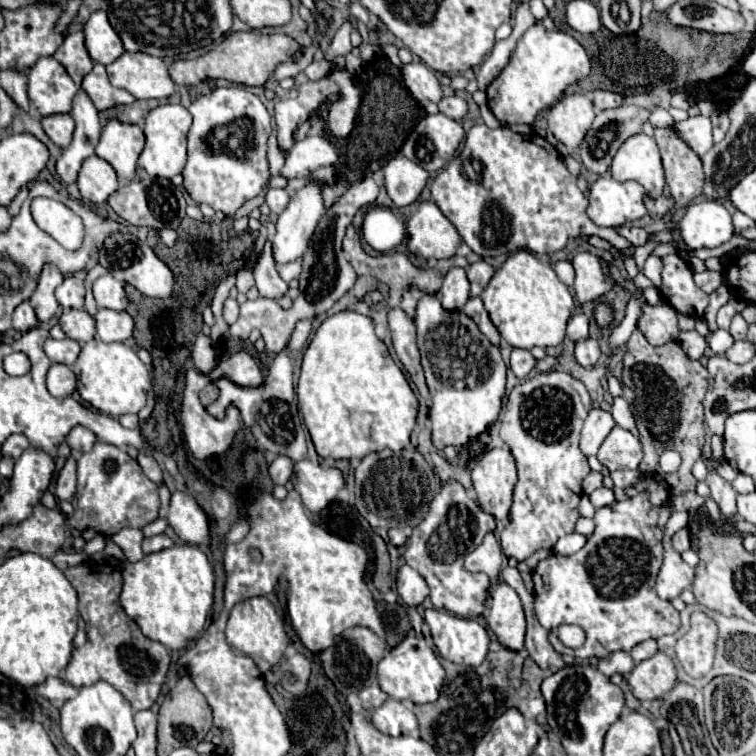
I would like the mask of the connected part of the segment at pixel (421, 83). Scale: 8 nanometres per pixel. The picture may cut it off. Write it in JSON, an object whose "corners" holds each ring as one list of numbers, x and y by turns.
{"corners":[[408,63,402,67,404,83,414,99,418,101,434,101,442,99,442,85,436,79,434,71,428,69,424,63]]}

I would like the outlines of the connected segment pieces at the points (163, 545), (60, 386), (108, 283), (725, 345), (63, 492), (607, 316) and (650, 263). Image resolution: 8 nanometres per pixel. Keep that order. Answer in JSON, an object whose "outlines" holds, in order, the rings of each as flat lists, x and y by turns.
{"outlines":[[[164,533,156,535,156,537,150,537,150,539,144,539,144,543,142,543,142,551,146,555,162,551,162,549,168,549,168,547,174,547,174,541,168,535,164,535]],[[54,363,54,365,48,369,46,385,48,385,48,391,50,391,54,397,64,399,64,397,70,397,70,395,76,391,76,375,72,373,70,367,60,365,60,363]],[[110,273,98,277,94,281,92,289,94,289,94,299,96,299,98,307,114,309,114,311,122,311,128,307,124,285,120,281,116,281]],[[718,329,718,331,714,331,714,333,708,335,708,345,710,345,710,349,712,349,716,355,726,353,726,349,730,349,732,343,734,343,732,335,730,335,728,331,724,331,724,329]],[[68,457,56,479,56,497,60,501,70,501,74,493,76,493,76,461,74,457]],[[598,303,594,309,594,317,599,327,608,327,613,320,613,313,608,303]],[[650,255,650,257,646,259,644,273,646,273,646,277,650,277,650,279,654,281,656,287,660,285,660,271,662,271,662,259,656,257,656,255]]]}

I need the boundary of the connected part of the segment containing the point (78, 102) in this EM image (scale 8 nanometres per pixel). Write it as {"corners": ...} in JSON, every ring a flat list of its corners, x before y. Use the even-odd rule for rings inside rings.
{"corners":[[82,89,78,91,78,95,74,99,74,109,70,115,76,123,76,131,74,131,72,143,64,149,64,153,56,161,56,175,64,185,70,185,76,181,82,161,86,157,94,155,94,147,100,137,98,111]]}

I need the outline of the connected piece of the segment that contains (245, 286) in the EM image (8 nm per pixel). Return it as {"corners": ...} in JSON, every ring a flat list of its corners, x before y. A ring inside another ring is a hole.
{"corners":[[242,269,236,275,236,287,240,293,248,293,250,287,254,287,254,277,252,277,252,269]]}

